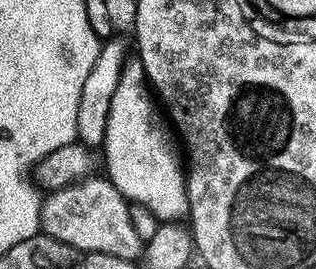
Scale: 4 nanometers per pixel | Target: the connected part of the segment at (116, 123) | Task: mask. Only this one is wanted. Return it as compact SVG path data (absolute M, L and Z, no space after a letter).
M127 60L108 112L104 173L127 202L135 206L143 205L152 216L159 217L159 222L178 223L187 216L190 204L186 194L184 165L179 154L178 157L174 154L175 142L172 137L170 142L169 136L171 134L163 110L146 80L142 62Z

